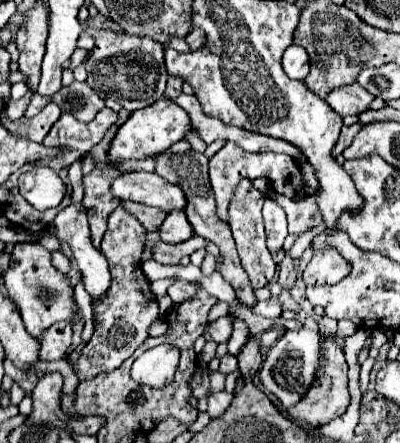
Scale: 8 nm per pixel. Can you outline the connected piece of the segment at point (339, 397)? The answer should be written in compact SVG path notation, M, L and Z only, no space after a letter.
M324 337L324 371L320 371L320 383L316 383L316 387L308 391L308 395L304 395L304 399L296 407L288 409L292 419L318 427L322 423L330 423L332 419L344 415L350 403L346 373L348 373L348 365L344 359L344 351L334 343L332 337Z

